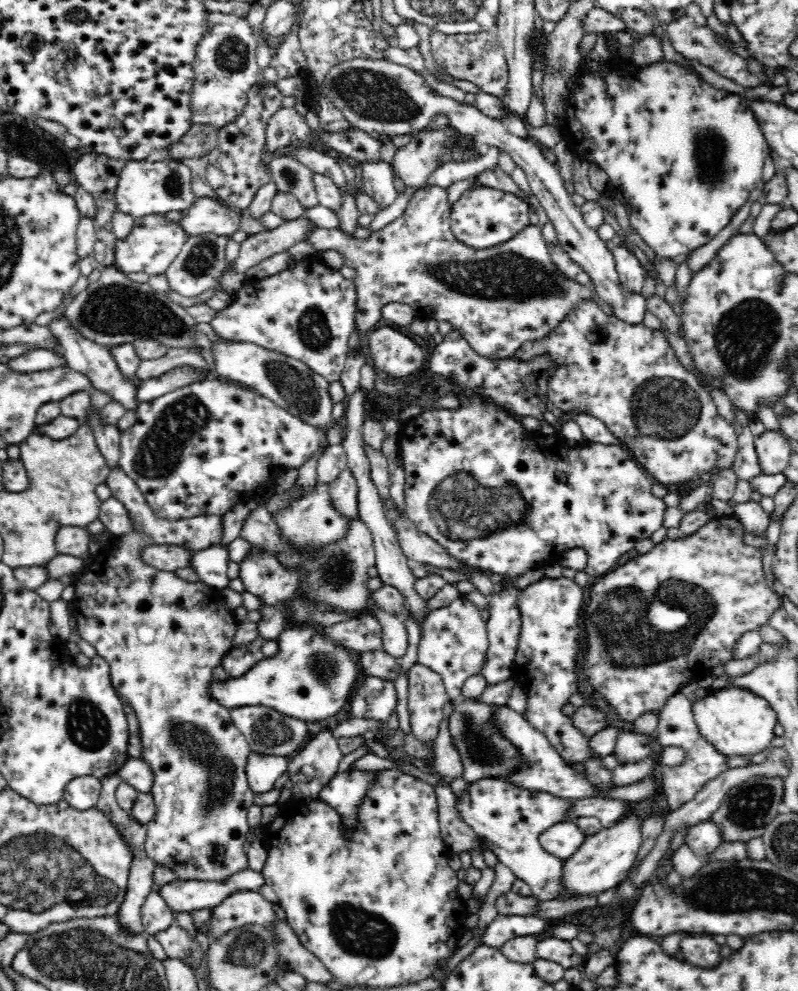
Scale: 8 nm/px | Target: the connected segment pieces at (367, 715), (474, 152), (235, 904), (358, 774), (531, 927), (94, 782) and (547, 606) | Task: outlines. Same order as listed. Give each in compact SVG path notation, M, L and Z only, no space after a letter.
M368 675L348 704L352 704L354 717L385 723L393 713L396 714L397 702L398 695L392 681Z
M449 124L439 129L428 127L416 130L411 133L411 139L406 145L396 149L391 162L393 174L402 180L406 188L418 190L427 187L432 173L443 164L470 162L482 156L477 143L465 140L465 135Z
M236 892L212 909L210 920L204 924L204 933L214 942L235 928L256 924L270 931L272 945L279 952L279 936L275 932L277 920L273 904L259 892Z
M350 766L347 771L334 776L330 784L320 792L319 798L339 815L342 835L348 841L360 824L360 806L364 804L365 796L370 795L376 778L376 772L355 770Z
M498 915L482 933L480 944L500 949L501 946L519 936L544 935L547 921L534 918L532 915Z
M80 776L65 787L62 800L72 809L84 812L97 806L100 794L100 779L94 776Z
M543 576L523 588L519 596L521 631L514 660L516 672L512 678L527 695L527 711L523 717L546 735L568 764L585 764L593 754L589 748L589 738L578 733L572 719L562 715L560 709L568 704L570 694L580 692L578 662L582 654L582 642L579 617L585 600L584 589L574 579L564 576Z

